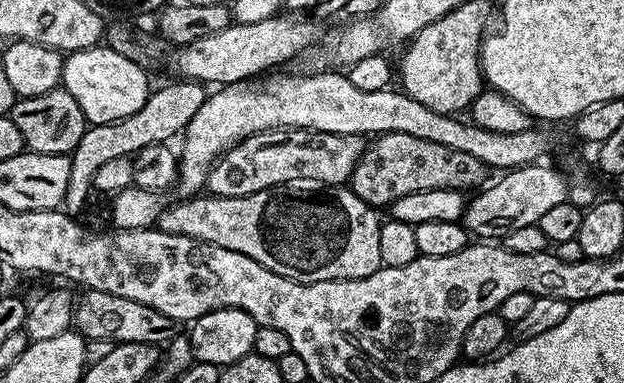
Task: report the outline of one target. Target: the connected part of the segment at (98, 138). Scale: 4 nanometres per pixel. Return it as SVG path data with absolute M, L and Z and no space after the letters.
M191 80L175 81L169 86L162 87L161 90L153 89L148 95L146 104L138 108L138 112L122 120L114 120L97 126L89 125L85 129L82 140L78 140L78 148L74 148L70 155L72 160L70 183L67 185L67 192L64 193L62 203L65 213L75 218L80 216L80 209L83 208L88 193L93 193L92 181L98 168L102 168L102 164L107 164L109 160L134 156L150 144L171 143L173 141L171 138L179 130L180 133L187 131L190 120L194 120L194 112L202 108L206 97L206 86L205 83Z

